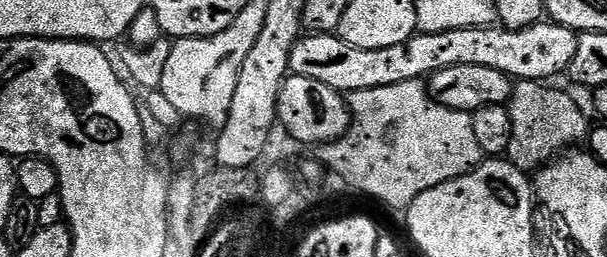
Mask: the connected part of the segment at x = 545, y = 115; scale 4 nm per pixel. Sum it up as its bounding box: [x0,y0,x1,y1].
[506,81,590,172]

